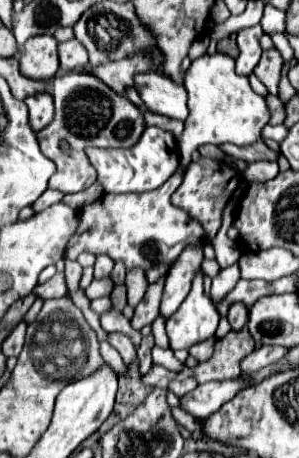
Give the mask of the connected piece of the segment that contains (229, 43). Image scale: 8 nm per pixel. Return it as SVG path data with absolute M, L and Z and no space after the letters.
M230 37L220 39L220 41L216 43L216 49L218 49L220 53L224 53L224 55L232 57L232 59L236 59L236 57L238 57L238 49L236 49L236 45L234 45L234 41L232 41Z

